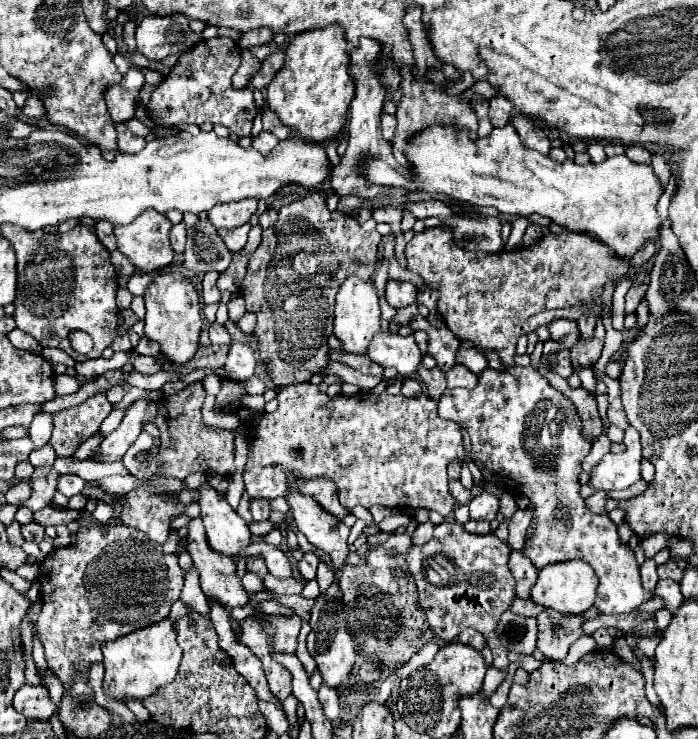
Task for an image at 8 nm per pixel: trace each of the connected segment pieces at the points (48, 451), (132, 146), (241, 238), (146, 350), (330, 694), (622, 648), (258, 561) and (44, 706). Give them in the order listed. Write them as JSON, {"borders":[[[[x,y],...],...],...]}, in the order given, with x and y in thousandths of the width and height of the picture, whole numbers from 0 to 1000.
{"borders":[[[[67,599],[60,606],[47,609],[43,613],[40,624],[49,632],[74,631],[80,620],[82,617],[77,608],[72,602],[72,599]]],[[[166,169],[166,177],[169,177],[169,202],[178,207],[201,204],[209,196],[209,191],[203,185],[189,183],[178,169]]],[[[358,302],[344,304],[344,307],[338,307],[338,310],[315,310],[312,318],[315,318],[315,323],[324,329],[324,334],[335,342],[335,340],[344,340],[344,337],[352,332],[355,313],[358,313]]],[[[203,456],[201,464],[192,470],[192,475],[201,478],[201,480],[218,480],[218,483],[223,483],[223,478],[229,478],[229,470],[218,459]]],[[[461,924],[461,930],[456,932],[456,946],[458,946],[458,957],[461,957],[461,965],[479,978],[484,973],[484,965],[487,965],[487,954],[484,954],[484,940],[481,940],[481,932],[470,930]]],[[[894,862],[881,866],[878,880],[885,885],[895,896],[901,896],[910,905],[918,908],[918,900],[913,890],[907,886],[897,865]]],[[[352,754],[352,773],[370,778],[372,783],[378,783],[387,775],[384,767],[381,767],[378,754]]],[[[34,924],[29,935],[23,935],[17,954],[29,965],[34,965],[37,973],[52,973],[52,976],[72,976],[72,970],[80,962],[80,951],[74,949],[69,932],[60,924],[54,927]]]]}

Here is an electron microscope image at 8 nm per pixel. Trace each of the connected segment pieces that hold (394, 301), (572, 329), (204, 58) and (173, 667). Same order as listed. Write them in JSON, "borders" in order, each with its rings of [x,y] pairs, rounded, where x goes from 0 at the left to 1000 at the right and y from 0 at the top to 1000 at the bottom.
{"borders":[[[[556,378],[553,407],[564,418],[576,418],[576,415],[585,415],[585,413],[593,413],[596,410],[596,388],[590,383],[576,383],[576,380]]],[[[797,432],[785,440],[788,445],[788,459],[794,461],[805,461],[808,470],[819,470],[825,461],[831,461],[831,448],[825,434],[814,434],[814,432]]],[[[307,50],[281,58],[272,69],[261,72],[244,99],[223,115],[209,142],[215,161],[223,169],[249,172],[258,166],[315,166],[341,185],[358,183],[361,164],[367,158],[367,142],[361,123],[332,120],[332,101],[344,88],[344,66],[335,53]]],[[[235,838],[229,843],[212,846],[201,854],[189,854],[172,865],[146,873],[152,903],[146,930],[152,943],[163,943],[178,951],[183,943],[203,949],[206,943],[221,940],[229,930],[241,927],[252,916],[261,892],[261,878],[252,870],[252,857],[246,848],[249,843],[244,838]]]]}

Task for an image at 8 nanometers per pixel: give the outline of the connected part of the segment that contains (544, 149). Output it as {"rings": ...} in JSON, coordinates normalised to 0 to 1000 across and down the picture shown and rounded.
{"rings":[[[745,153],[734,156],[731,166],[739,172],[739,177],[742,177],[751,199],[785,210],[788,191],[785,191],[785,185],[782,185],[782,180],[779,180],[779,175],[774,169],[768,169],[762,161],[756,161],[756,158],[745,156]]]}

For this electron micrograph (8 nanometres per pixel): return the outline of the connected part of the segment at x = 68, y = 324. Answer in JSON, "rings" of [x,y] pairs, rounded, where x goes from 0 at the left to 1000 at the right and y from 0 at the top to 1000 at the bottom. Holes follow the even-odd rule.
{"rings":[[[3,304],[3,321],[20,332],[26,350],[23,440],[43,451],[60,470],[83,470],[109,488],[143,483],[169,453],[172,424],[166,415],[169,372],[155,337],[140,326],[132,307],[112,304],[97,315],[37,313],[23,304]],[[100,445],[117,445],[135,459],[126,480],[112,480],[97,461]]]}

